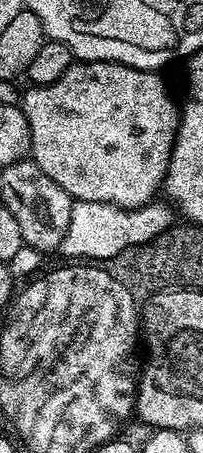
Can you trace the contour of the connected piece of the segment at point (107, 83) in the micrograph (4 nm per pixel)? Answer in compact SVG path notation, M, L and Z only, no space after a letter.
M74 61L67 69L67 73L63 73L63 77L59 77L59 81L51 81L51 85L43 85L42 87L30 86L26 95L24 92L19 106L27 117L29 145L33 162L39 165L39 169L43 169L43 173L47 173L47 177L51 177L51 181L55 181L55 185L59 185L59 189L66 191L78 203L99 201L100 203L110 203L116 207L130 209L152 204L158 198L165 182L165 174L169 168L171 153L173 152L173 143L177 139L177 125L179 122L178 100L173 100L168 85L159 76L160 74L157 71L141 71L138 67L128 67L122 63Z

